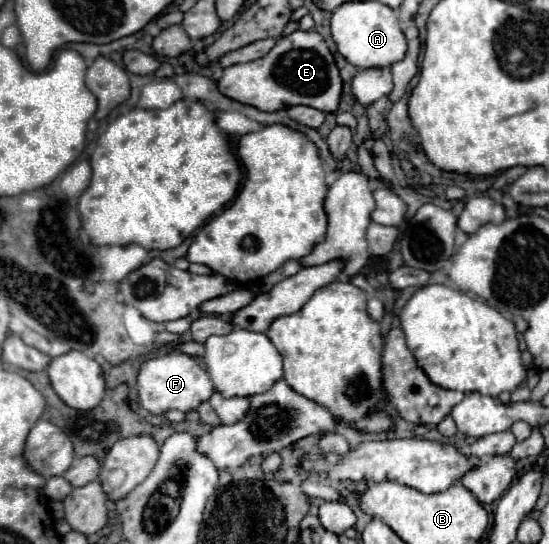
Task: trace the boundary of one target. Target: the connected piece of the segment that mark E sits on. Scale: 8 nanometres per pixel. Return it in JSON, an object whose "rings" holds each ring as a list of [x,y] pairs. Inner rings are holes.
{"rings":[[[296,30],[290,36],[280,38],[264,58],[224,68],[218,78],[218,90],[226,98],[250,104],[264,112],[276,112],[296,104],[306,104],[322,112],[336,112],[342,92],[342,78],[324,38],[314,30]]]}

